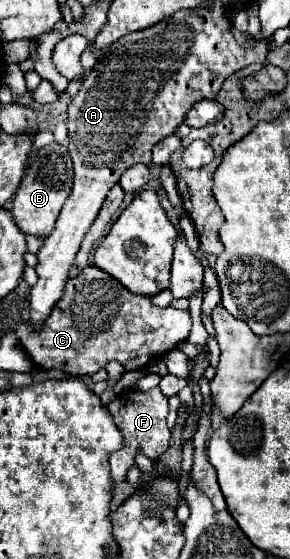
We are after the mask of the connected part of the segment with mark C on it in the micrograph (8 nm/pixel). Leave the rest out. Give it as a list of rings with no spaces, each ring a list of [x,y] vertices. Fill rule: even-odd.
[[[88,265],[82,269],[82,273],[74,279],[68,279],[62,299],[52,309],[50,317],[42,325],[40,331],[30,331],[30,325],[22,323],[16,329],[16,335],[26,349],[32,363],[44,371],[50,369],[62,369],[70,375],[94,375],[96,371],[104,369],[108,361],[118,361],[124,371],[136,371],[146,367],[152,359],[162,357],[170,349],[174,349],[180,341],[188,339],[190,335],[190,313],[180,311],[174,307],[156,307],[150,297],[146,295],[134,295],[126,287],[122,287],[112,275],[104,273],[102,269]]]

